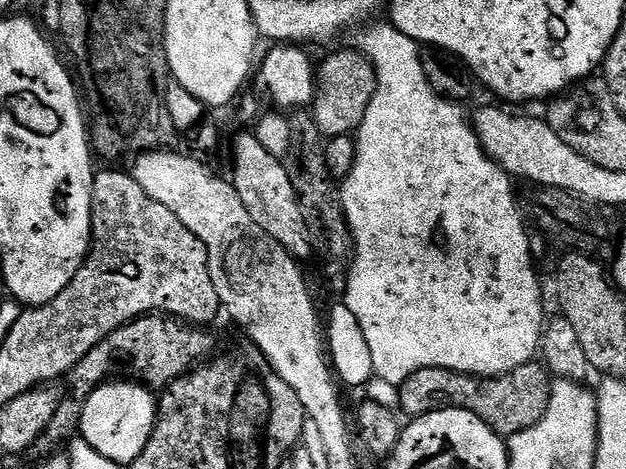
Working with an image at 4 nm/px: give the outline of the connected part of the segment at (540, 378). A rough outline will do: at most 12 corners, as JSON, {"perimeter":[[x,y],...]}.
{"perimeter":[[537,361],[506,375],[442,367],[400,383],[409,417],[475,413],[496,435],[547,413],[551,376]]}

